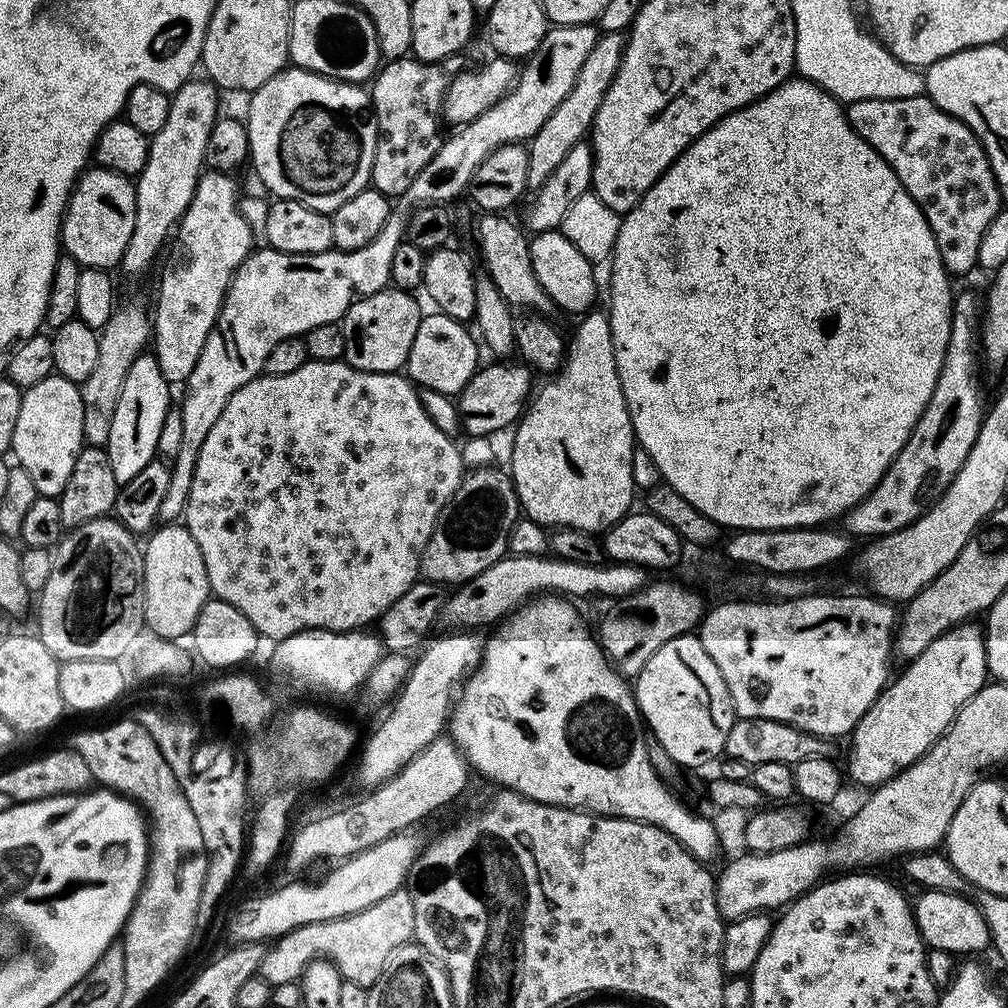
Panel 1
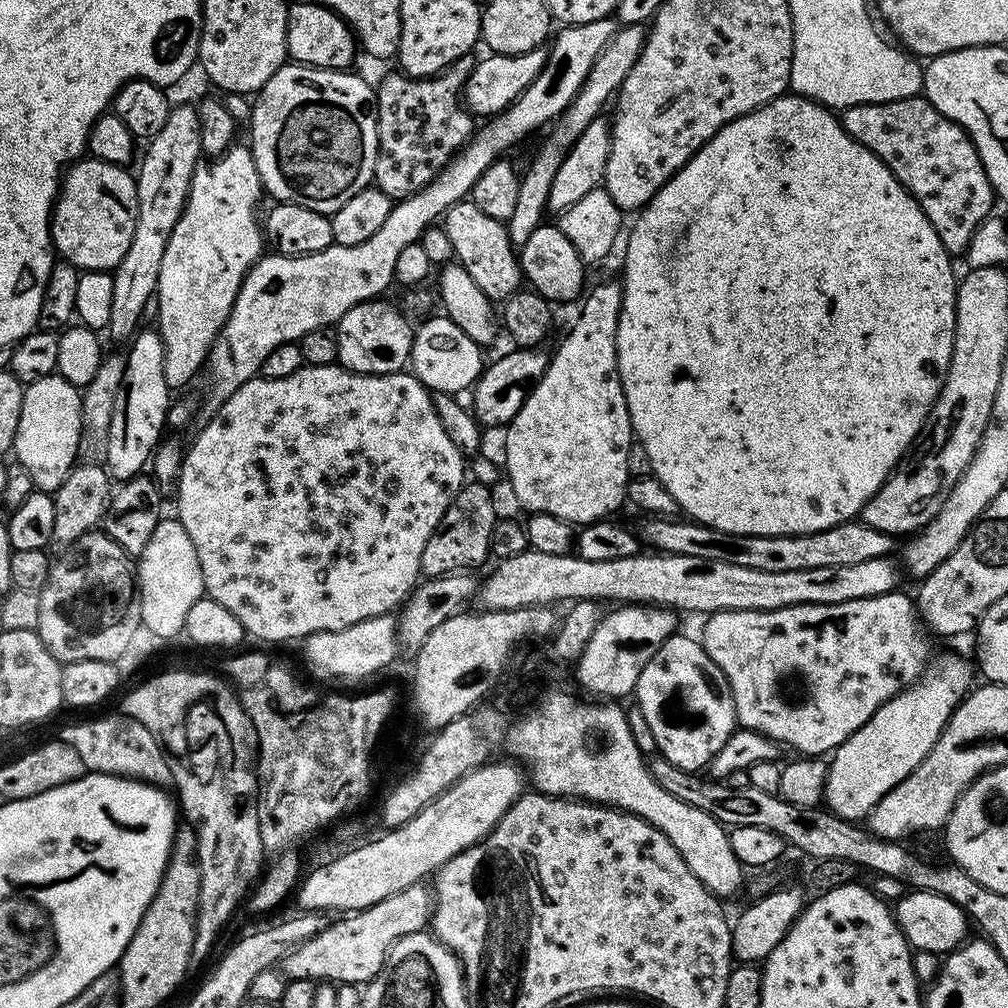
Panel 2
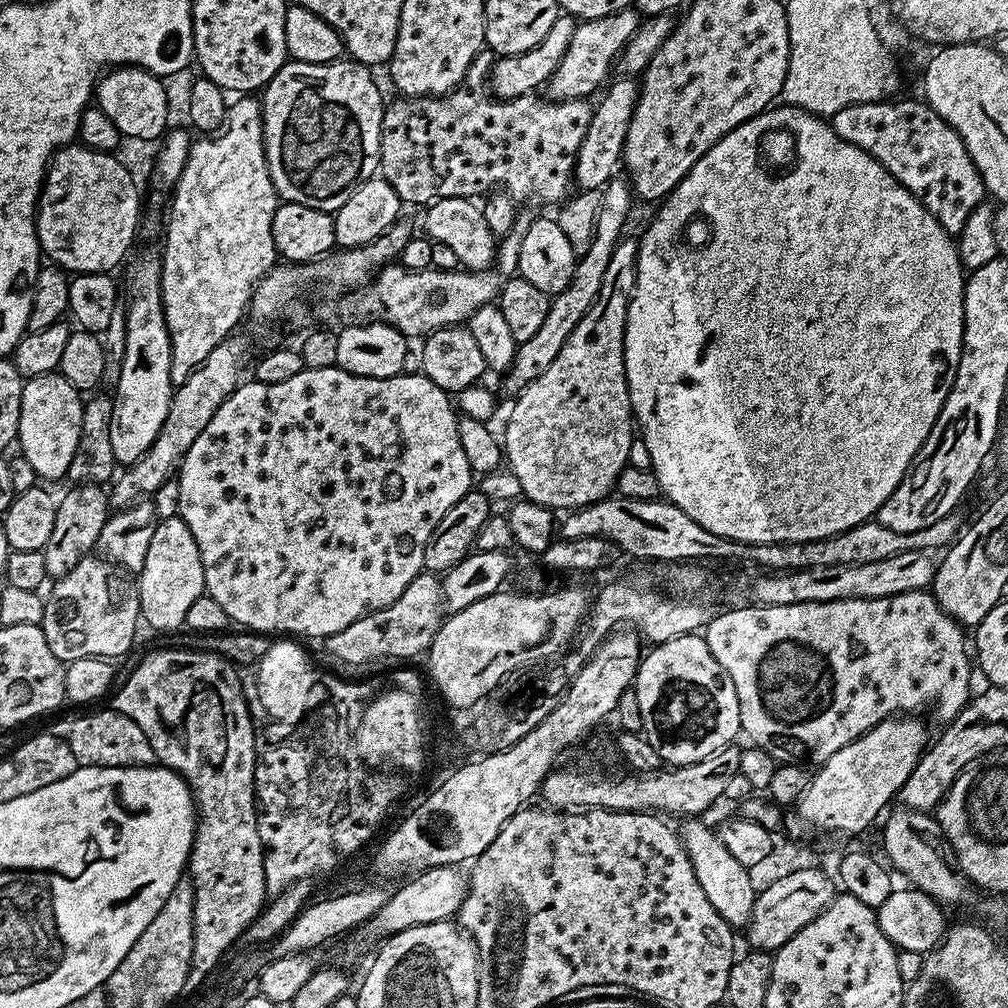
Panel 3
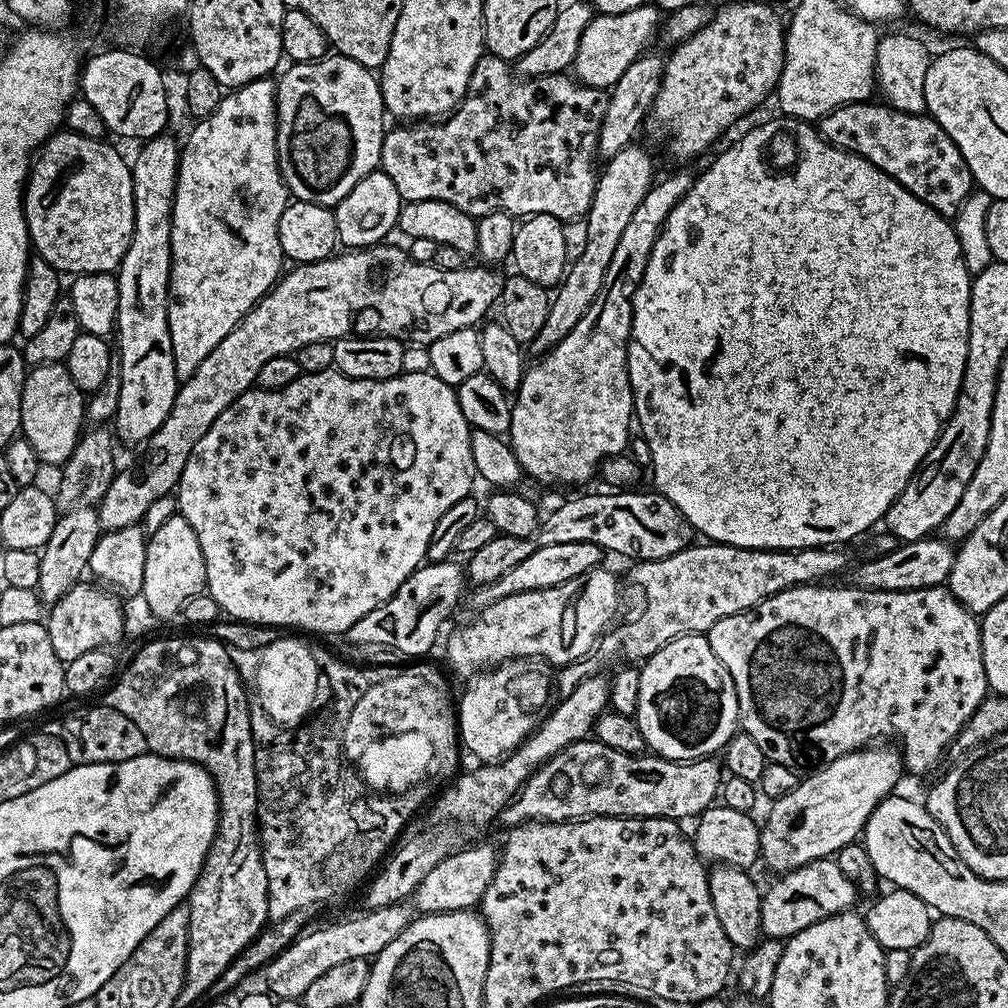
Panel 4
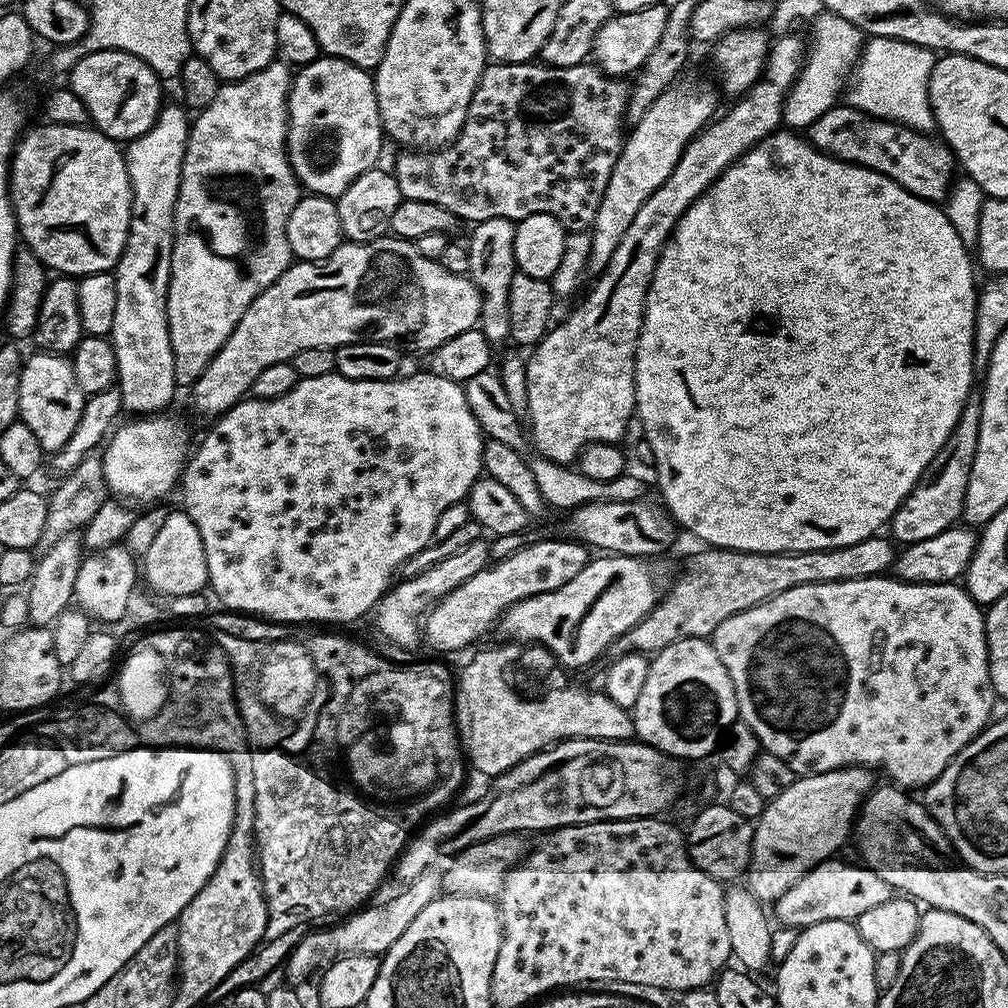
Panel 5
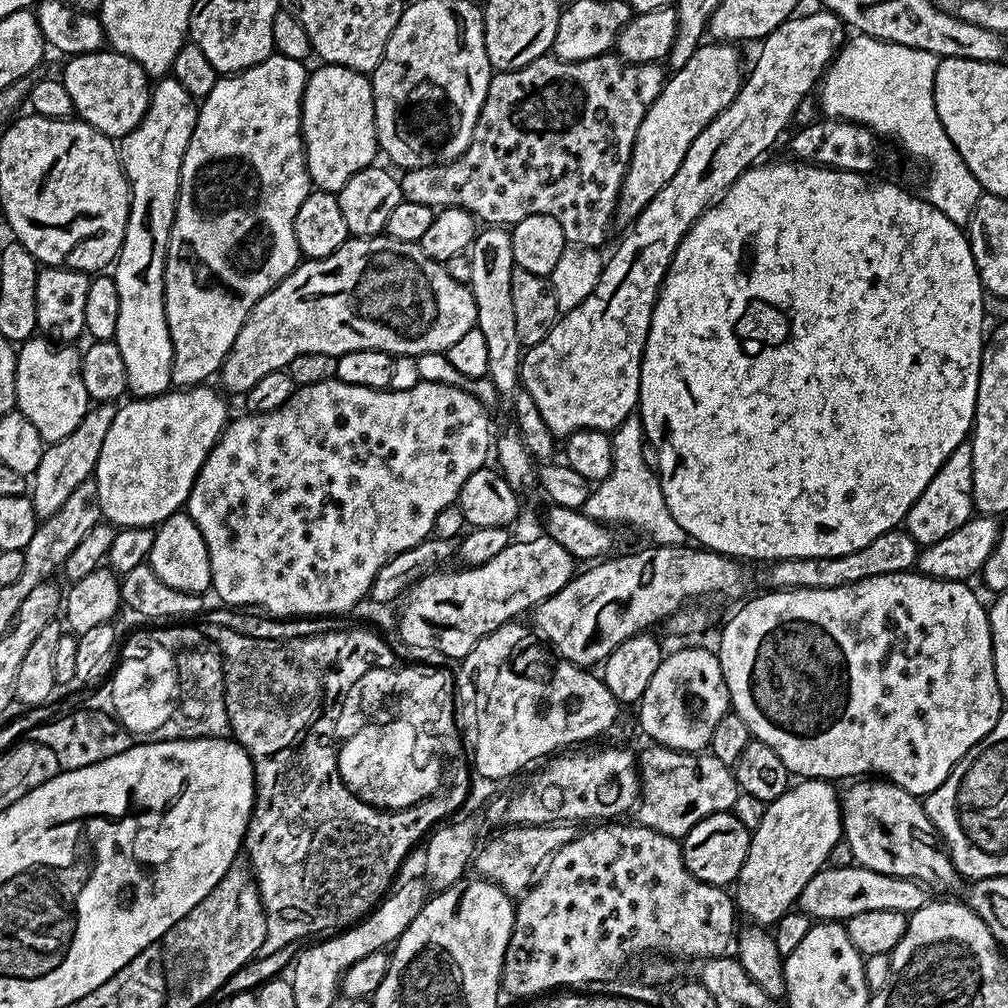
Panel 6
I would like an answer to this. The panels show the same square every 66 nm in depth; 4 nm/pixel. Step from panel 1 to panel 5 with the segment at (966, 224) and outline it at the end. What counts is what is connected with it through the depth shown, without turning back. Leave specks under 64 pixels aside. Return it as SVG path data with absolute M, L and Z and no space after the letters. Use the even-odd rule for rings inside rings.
M837 102L806 129L806 136L827 156L886 174L886 178L898 182L898 186L931 204L943 205L952 192L955 172L958 172L955 154L943 139L920 132L917 128L884 120L881 116L871 116L869 112Z

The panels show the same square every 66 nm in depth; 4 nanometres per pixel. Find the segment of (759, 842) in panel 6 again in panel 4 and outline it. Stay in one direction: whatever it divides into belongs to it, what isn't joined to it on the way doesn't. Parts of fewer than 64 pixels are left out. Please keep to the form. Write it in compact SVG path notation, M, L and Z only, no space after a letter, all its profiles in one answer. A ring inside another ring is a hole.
M880 746L857 748L855 752L834 758L834 762L805 775L808 777L805 780L803 777L796 788L790 790L790 794L771 801L768 821L763 821L760 829L760 860L768 863L776 874L793 872L795 868L801 868L815 860L835 857L839 848L846 847L855 836L857 839L874 810L885 798L897 791L896 783L899 782L900 775L905 775L906 772L901 753L895 747L876 747Z

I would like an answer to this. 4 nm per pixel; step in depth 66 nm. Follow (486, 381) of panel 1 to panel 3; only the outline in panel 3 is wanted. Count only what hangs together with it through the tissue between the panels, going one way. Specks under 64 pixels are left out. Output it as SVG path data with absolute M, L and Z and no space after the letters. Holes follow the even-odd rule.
M624 178L609 180L602 191L604 197L602 206L598 210L590 250L579 253L574 278L570 278L570 286L566 286L566 290L551 297L552 305L546 314L546 322L542 322L538 334L534 334L534 338L530 338L530 342L517 347L516 359L503 377L505 379L504 388L508 392L512 392L511 394L523 392L524 387L531 380L542 378L542 374L546 374L550 362L554 362L554 358L558 358L558 350L562 350L562 346L566 346L566 338L570 338L570 334L574 334L574 326L578 326L578 322L582 322L582 318L590 310L590 306L602 290L602 278L606 274L606 266L610 266L610 258L614 254L616 245L625 235L624 223L628 220L628 211L632 208L632 200L634 201L634 193L629 181Z

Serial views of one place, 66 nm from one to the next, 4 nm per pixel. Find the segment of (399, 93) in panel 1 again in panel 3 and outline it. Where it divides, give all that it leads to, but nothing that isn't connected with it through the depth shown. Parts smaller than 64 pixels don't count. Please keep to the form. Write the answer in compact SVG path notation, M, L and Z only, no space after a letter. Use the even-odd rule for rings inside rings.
M481 50L470 62L462 82L448 95L406 96L396 98L393 104L391 101L385 107L378 172L386 182L390 182L390 186L394 186L398 198L405 205L427 206L434 198L455 196L480 198L495 188L503 190L516 202L537 196L542 203L556 206L568 200L574 188L576 155L582 146L582 138L586 138L593 105L587 99L539 100L536 94L498 100L489 94L488 79L493 63L493 53Z

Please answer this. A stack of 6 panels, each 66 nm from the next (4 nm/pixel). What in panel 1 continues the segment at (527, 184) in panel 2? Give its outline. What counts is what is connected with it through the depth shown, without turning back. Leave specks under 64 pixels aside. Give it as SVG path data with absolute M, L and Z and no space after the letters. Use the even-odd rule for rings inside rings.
M600 32L590 54L586 54L586 62L582 62L582 70L578 70L578 78L574 78L574 86L570 86L570 94L566 94L566 98L562 98L562 102L558 102L554 114L550 114L550 118L546 118L546 122L542 122L542 130L538 130L538 134L534 134L532 139L527 141L529 189L540 188L542 182L546 182L546 178L550 178L550 174L554 174L554 169L562 162L562 158L566 158L566 154L570 154L570 150L574 150L574 146L581 143L591 133L598 106L602 106L602 98L606 98L606 90L610 90L610 82L614 82L614 74L618 74L625 43L624 32Z

